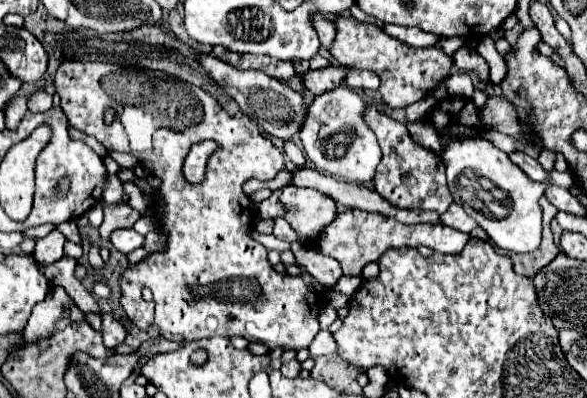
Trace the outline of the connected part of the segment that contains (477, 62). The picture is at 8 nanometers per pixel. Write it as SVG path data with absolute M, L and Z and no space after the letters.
M466 45L462 49L458 49L454 55L454 65L464 71L464 73L474 73L478 75L478 79L482 83L490 81L490 69L488 69L488 63L476 53L476 51L470 51Z

